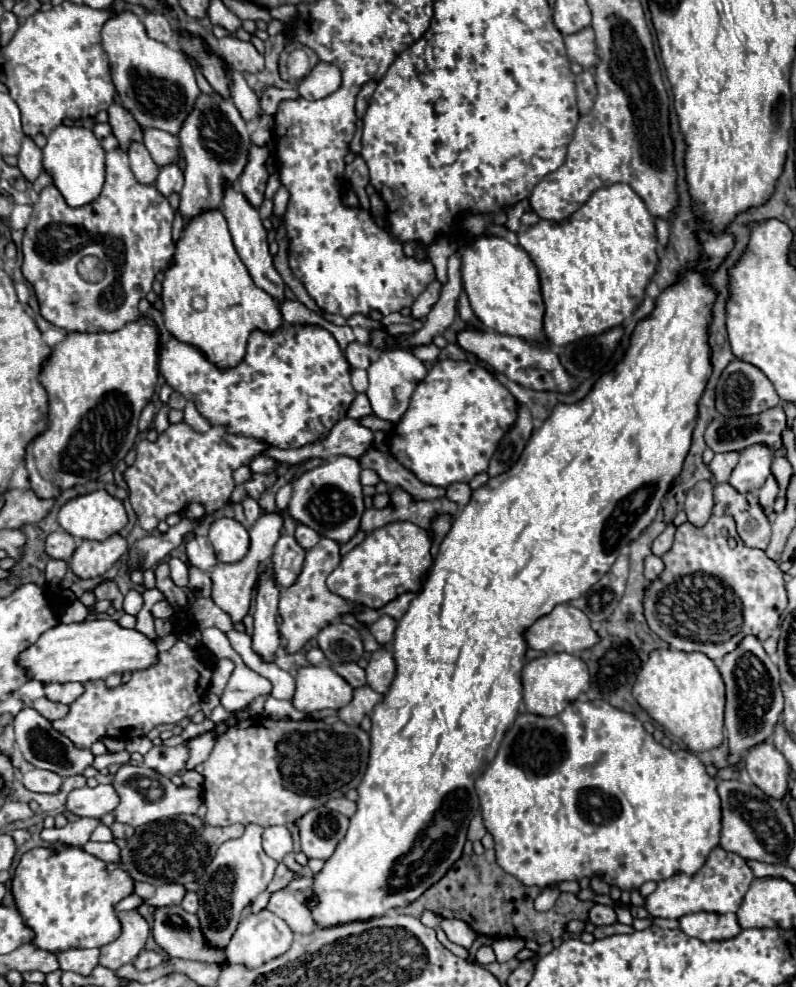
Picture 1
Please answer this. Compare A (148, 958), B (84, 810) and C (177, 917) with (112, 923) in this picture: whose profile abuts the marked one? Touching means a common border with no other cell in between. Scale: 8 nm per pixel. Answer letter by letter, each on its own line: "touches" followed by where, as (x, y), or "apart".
A: apart
B: apart
C: apart

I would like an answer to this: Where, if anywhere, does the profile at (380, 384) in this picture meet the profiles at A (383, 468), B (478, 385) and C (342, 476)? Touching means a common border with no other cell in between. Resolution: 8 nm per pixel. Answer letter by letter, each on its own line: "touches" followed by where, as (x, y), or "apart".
A: apart
B: touches (411, 397)
C: apart

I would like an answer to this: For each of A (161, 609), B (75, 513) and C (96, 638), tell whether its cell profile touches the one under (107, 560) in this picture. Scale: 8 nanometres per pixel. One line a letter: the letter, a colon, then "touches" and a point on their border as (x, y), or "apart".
A: apart
B: touches (99, 540)
C: apart

